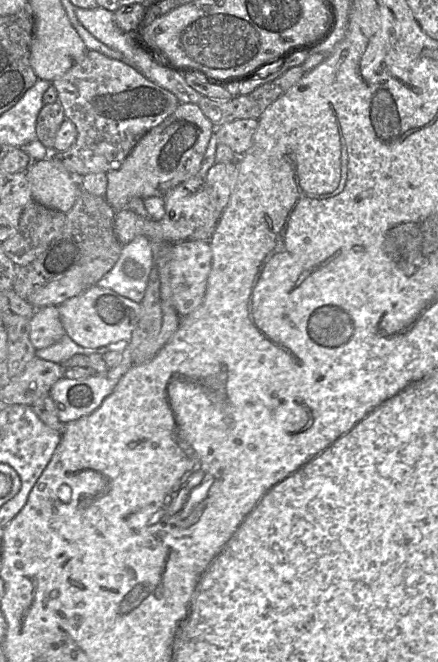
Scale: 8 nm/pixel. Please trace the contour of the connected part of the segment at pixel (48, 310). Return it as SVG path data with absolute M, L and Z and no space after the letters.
M45 306L35 310L29 323L29 339L35 349L53 345L65 333L57 306Z

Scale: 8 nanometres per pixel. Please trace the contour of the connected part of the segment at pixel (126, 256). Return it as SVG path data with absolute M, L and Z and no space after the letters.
M138 236L122 246L119 259L97 285L112 289L119 295L140 304L151 268L151 241L146 236Z

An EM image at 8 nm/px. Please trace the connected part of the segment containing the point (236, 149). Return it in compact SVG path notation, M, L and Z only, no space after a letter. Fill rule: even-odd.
M238 119L216 127L214 134L217 144L227 145L237 156L241 156L251 147L257 127L257 119Z

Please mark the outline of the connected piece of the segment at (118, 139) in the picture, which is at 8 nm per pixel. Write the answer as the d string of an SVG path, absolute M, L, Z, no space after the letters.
M87 50L82 60L52 81L52 85L58 92L58 102L64 110L65 118L76 126L77 138L68 150L62 153L51 151L50 156L77 178L89 173L108 173L115 169L140 139L173 114L180 104L173 93L150 81L135 68L94 50Z

